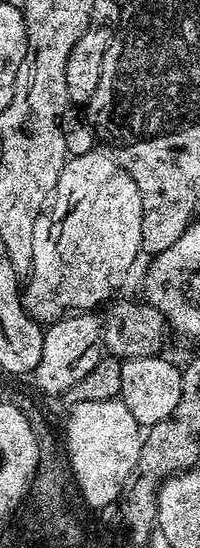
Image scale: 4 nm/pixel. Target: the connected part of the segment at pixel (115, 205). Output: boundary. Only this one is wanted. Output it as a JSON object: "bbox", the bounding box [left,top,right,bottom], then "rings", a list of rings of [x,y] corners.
{"bbox":[21,148,142,324],"rings":[[[96,148],[85,156],[68,157],[55,193],[41,216],[37,216],[37,224],[33,227],[33,264],[21,290],[22,306],[28,314],[40,324],[50,324],[72,312],[94,311],[114,299],[115,289],[126,280],[131,270],[131,262],[141,258],[142,215],[141,192],[137,192],[133,176],[129,176],[110,153]]]}

